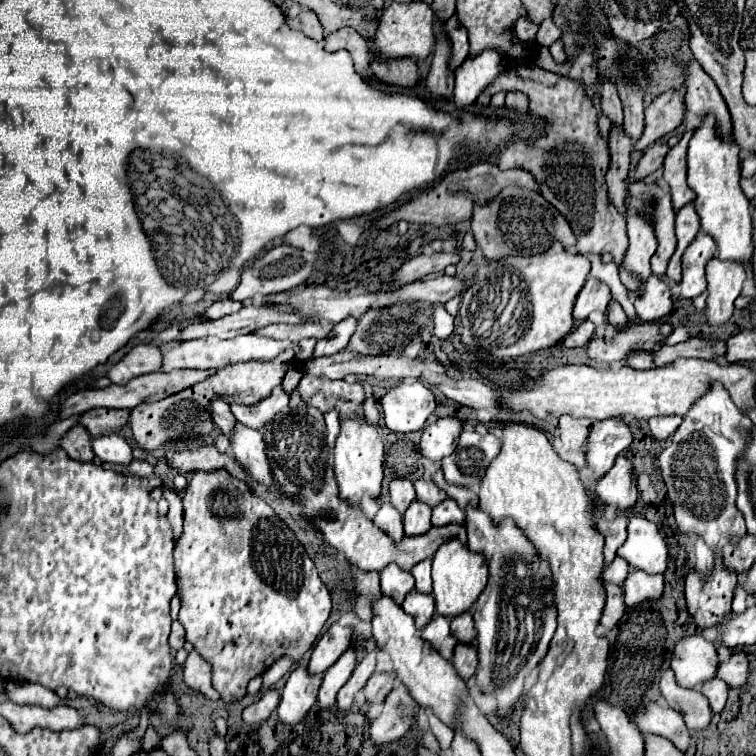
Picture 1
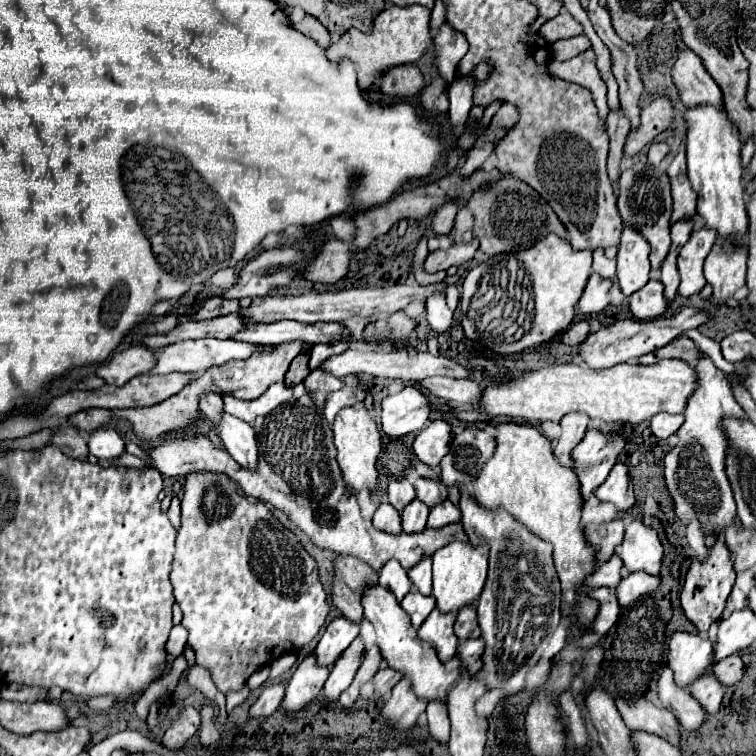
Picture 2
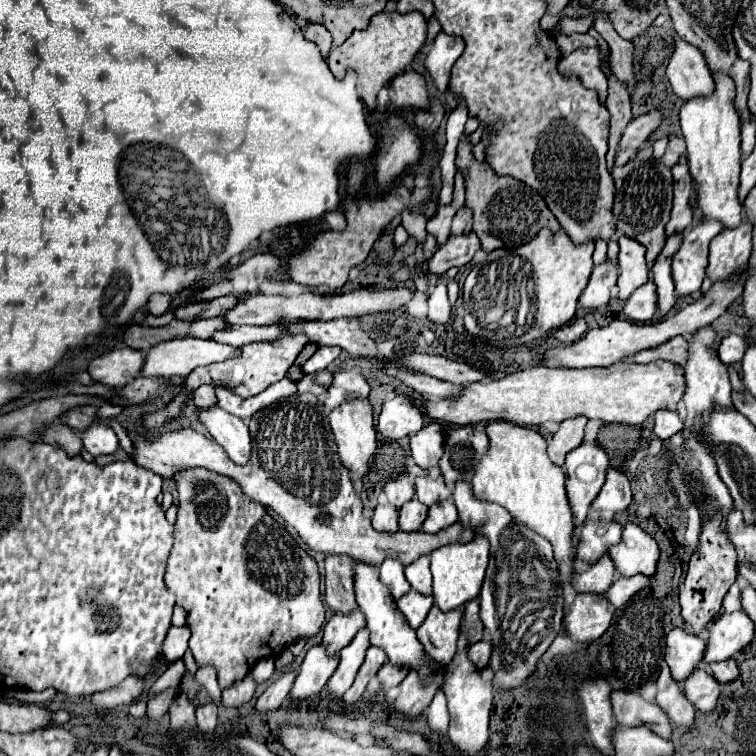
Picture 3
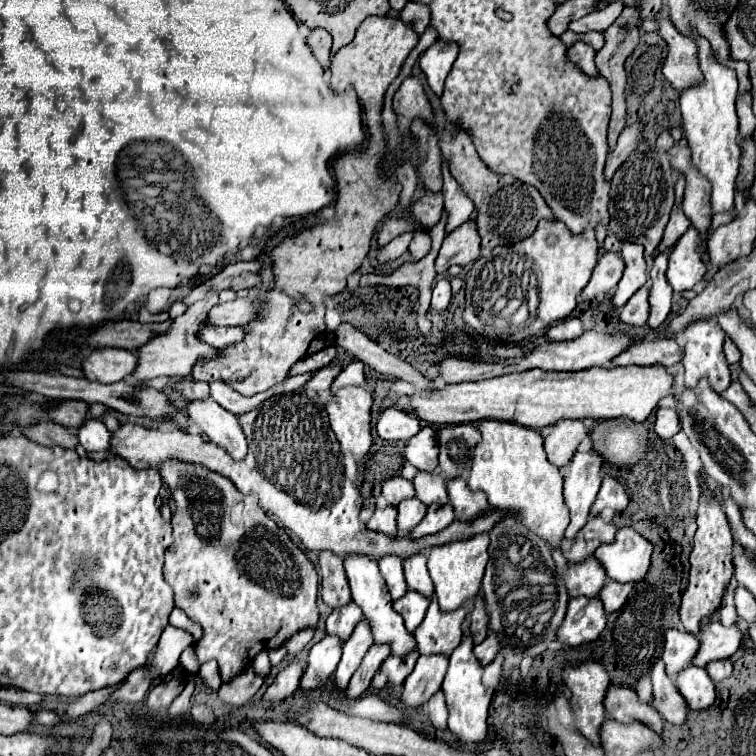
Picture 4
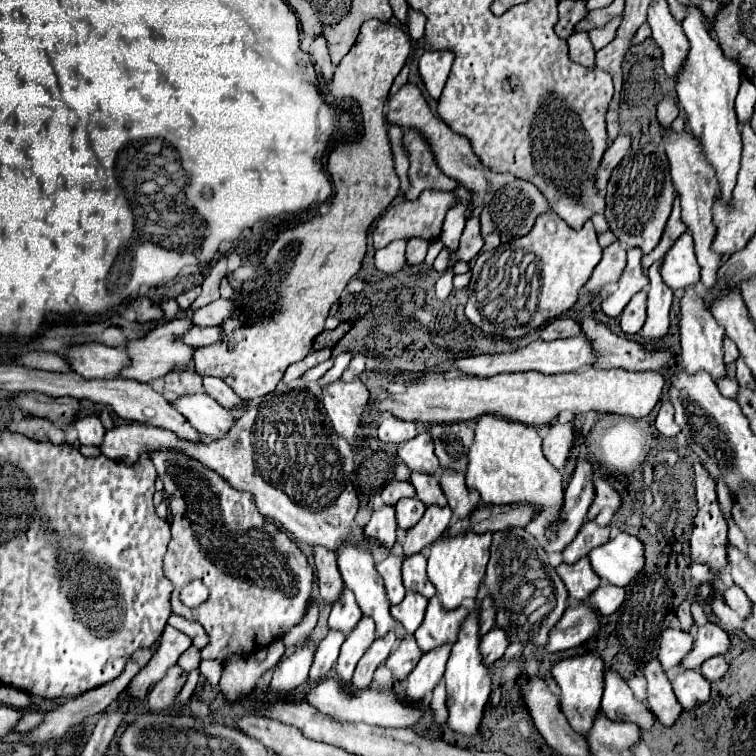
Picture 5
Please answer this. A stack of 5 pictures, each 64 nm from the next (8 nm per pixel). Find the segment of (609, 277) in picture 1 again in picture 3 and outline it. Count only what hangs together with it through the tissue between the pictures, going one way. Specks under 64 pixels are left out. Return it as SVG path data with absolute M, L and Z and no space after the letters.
M597 240L595 243L595 250L593 253L594 266L603 264L607 258L607 243L604 240Z

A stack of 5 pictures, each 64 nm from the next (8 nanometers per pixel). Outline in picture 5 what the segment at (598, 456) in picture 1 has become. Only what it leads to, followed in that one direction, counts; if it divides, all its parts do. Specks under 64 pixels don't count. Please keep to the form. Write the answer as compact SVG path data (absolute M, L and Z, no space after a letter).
M586 458L576 460L576 470L564 490L564 524L556 530L556 538L550 542L546 552L562 552L572 538L578 534L586 520L588 508L594 498L594 468Z

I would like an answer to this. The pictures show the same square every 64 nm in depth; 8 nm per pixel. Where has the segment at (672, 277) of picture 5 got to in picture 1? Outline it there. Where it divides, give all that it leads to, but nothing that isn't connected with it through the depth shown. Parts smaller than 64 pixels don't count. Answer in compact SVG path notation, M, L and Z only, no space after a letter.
M700 232L682 258L682 298L696 298L706 292L706 264L714 254L716 244Z

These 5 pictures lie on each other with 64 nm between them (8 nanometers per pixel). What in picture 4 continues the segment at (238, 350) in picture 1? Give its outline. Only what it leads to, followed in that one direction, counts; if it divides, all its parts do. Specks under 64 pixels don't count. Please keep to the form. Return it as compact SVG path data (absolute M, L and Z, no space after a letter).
M210 294L204 300L190 305L183 315L178 316L172 322L172 328L168 332L152 338L142 348L138 348L138 366L136 366L136 372L132 376L138 382L146 382L146 380L152 380L152 378L158 378L158 376L184 378L184 376L190 376L192 366L198 360L212 360L212 358L216 358L218 349L210 346L210 344L206 344L206 342L202 342L196 336L196 331L214 304L218 304L218 296Z

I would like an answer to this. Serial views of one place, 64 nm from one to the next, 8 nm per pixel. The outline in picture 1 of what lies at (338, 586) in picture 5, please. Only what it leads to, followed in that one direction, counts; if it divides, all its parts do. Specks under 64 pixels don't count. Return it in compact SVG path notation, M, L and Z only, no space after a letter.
M354 568L354 578L356 578L356 592L358 592L354 612L358 614L360 620L370 622L372 620L372 602L376 598L382 598L378 572L360 572Z

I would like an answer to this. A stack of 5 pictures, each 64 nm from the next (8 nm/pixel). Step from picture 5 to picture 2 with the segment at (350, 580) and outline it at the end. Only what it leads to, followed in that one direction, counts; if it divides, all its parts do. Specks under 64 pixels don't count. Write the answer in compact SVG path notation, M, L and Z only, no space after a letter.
M378 584L370 586L362 596L362 606L364 606L366 620L370 620L374 624L376 646L380 648L382 658L388 662L388 666L398 670L404 678L408 678L412 682L414 694L418 698L424 698L428 702L440 700L446 704L448 690L460 680L458 658L455 656L445 663L440 662L440 658L436 658L436 652L432 650L432 646L428 646L428 642L422 642L418 638L416 628L412 626L408 614L402 610L402 606L396 602L394 594L384 590L382 586L378 586Z

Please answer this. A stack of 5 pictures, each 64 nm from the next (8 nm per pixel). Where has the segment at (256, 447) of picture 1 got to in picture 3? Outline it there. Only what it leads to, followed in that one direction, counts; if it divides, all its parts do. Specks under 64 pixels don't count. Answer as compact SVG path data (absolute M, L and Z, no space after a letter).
M220 406L200 410L198 414L200 422L208 428L212 438L226 450L226 454L236 464L248 462L252 452L252 438L248 434L248 426L240 418L224 412Z

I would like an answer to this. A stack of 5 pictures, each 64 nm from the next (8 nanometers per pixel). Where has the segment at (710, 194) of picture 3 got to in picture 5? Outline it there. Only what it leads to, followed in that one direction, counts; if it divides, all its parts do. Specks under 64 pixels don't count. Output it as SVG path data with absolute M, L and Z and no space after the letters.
M690 10L682 22L684 34L690 40L690 52L686 58L686 66L676 82L678 102L680 108L688 116L688 130L700 142L702 154L706 156L708 164L716 172L718 180L718 200L728 204L732 198L732 190L736 184L736 174L740 170L740 154L742 154L742 140L740 140L740 124L736 120L734 98L740 86L740 66L736 60L724 56L720 44L708 34L708 24L702 20L698 10Z

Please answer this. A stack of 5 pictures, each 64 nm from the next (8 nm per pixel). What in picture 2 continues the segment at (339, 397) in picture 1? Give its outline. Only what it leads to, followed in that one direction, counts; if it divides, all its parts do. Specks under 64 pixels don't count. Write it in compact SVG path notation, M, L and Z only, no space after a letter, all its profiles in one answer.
M312 370L310 376L304 380L304 386L306 386L306 392L308 396L314 400L316 408L324 408L326 406L326 398L328 394L336 392L338 388L344 388L344 382L334 378L332 374L328 372L322 372L322 370Z

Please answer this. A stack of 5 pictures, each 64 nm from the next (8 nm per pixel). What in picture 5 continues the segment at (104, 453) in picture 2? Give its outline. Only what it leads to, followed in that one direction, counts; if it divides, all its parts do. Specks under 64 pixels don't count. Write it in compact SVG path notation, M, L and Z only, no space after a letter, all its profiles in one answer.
M86 416L86 418L78 420L74 426L78 430L78 440L82 446L96 446L98 448L100 442L104 440L106 428L102 426L98 416Z

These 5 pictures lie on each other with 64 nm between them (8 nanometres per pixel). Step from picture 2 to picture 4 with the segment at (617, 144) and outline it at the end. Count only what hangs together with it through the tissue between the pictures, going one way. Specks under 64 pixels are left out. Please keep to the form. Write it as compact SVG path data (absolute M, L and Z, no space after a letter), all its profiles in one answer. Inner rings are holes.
M624 8L622 14L618 16L618 20L604 32L604 48L596 54L596 68L600 70L600 74L604 78L608 78L610 90L612 90L612 118L610 118L610 130L608 130L608 146L610 152L616 146L616 138L622 132L622 128L626 126L626 98L624 98L624 90L628 84L626 72L624 72L624 60L634 52L634 48L638 46L638 14L636 8ZM620 26L628 26L628 32L622 32Z

